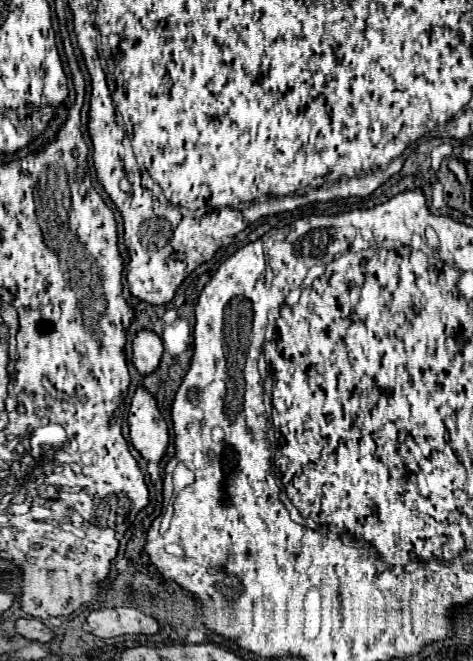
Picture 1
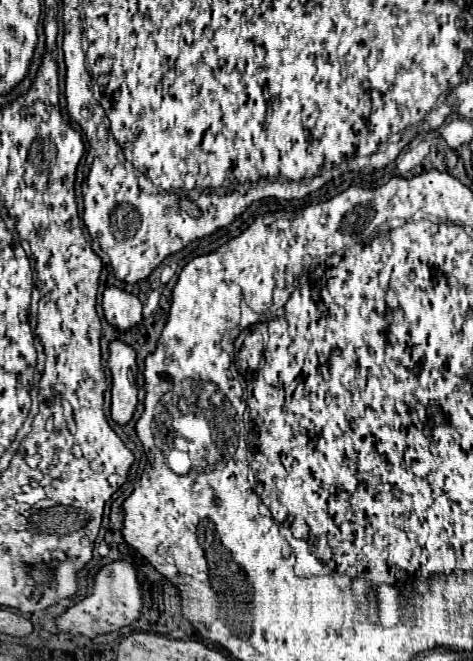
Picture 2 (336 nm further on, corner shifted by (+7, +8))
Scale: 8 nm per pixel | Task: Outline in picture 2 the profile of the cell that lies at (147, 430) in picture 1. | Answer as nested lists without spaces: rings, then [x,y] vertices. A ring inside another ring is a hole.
[[[113,341],[109,345],[111,357],[109,357],[109,369],[113,377],[111,387],[111,419],[125,427],[137,407],[137,361],[135,361],[135,349]]]

